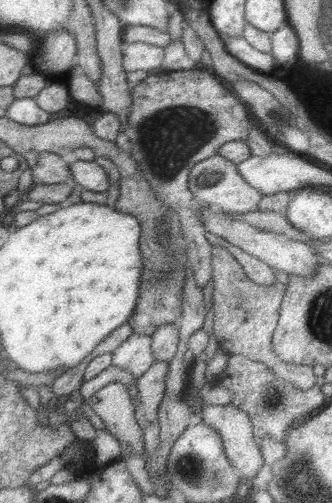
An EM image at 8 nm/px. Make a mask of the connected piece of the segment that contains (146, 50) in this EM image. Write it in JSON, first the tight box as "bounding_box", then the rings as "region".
{"bounding_box":[123,43,163,71],"region":[[[123,43],[123,71],[151,71],[163,61],[163,47],[149,43]]]}

